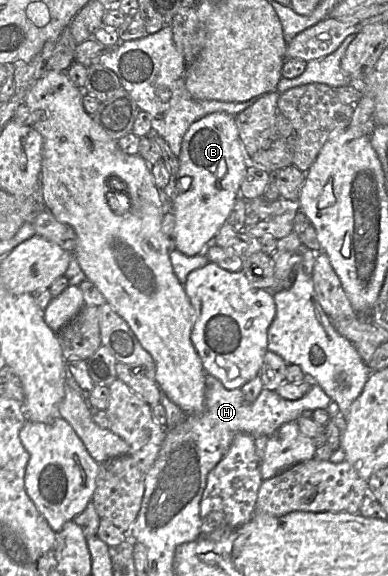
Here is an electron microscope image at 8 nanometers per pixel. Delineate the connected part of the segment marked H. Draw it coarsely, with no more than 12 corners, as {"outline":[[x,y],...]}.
{"outline":[[206,374],[201,412],[166,431],[155,461],[165,501],[194,499],[236,434],[270,437],[332,402],[263,389],[248,402]]}

